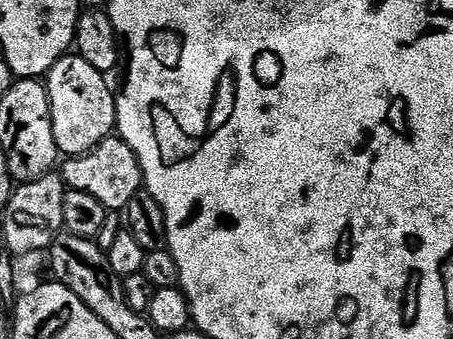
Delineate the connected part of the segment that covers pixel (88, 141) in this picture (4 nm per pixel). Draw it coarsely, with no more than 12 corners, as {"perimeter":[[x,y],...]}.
{"perimeter":[[66,54],[44,81],[58,153],[114,135],[106,73]]}

